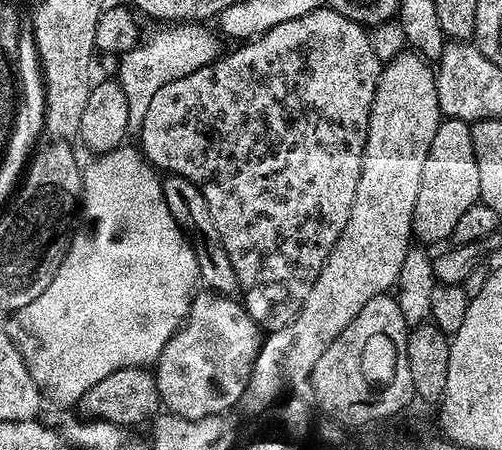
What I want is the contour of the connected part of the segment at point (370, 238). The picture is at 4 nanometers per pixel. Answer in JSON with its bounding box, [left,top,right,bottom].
[237,52,441,415]

